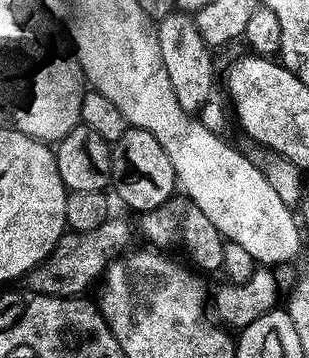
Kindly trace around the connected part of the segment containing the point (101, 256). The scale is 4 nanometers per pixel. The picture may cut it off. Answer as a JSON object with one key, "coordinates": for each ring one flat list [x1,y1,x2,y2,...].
{"coordinates":[[110,217,103,225,99,225,99,229,91,229,91,233,75,231,62,235,56,249,34,271,29,272,28,290,39,295,64,299,84,296,85,290,110,270,111,264,118,258,116,255,128,245,132,235,128,221,117,217]]}

